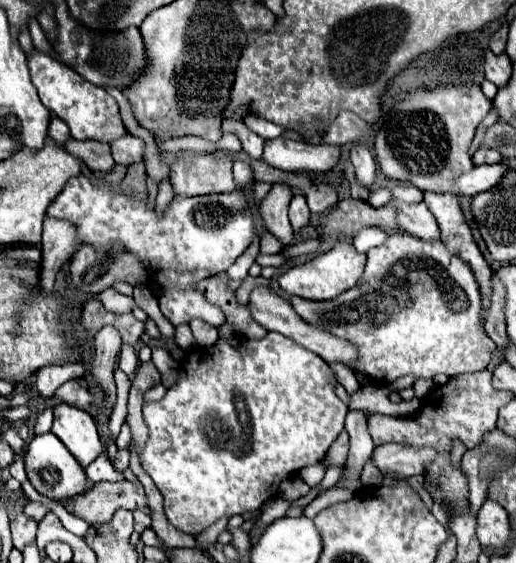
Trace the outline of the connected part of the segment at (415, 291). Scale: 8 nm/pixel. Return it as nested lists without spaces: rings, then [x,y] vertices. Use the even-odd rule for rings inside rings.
[[[402,231],[392,233],[384,245],[368,251],[368,263],[356,287],[330,301],[290,297],[290,305],[306,323],[350,341],[358,351],[352,369],[378,383],[392,383],[404,375],[412,375],[414,379],[434,379],[438,373],[454,377],[460,373],[484,371],[496,349],[492,339],[478,331],[480,295],[470,267],[456,255],[450,255],[442,241],[424,241]]]

